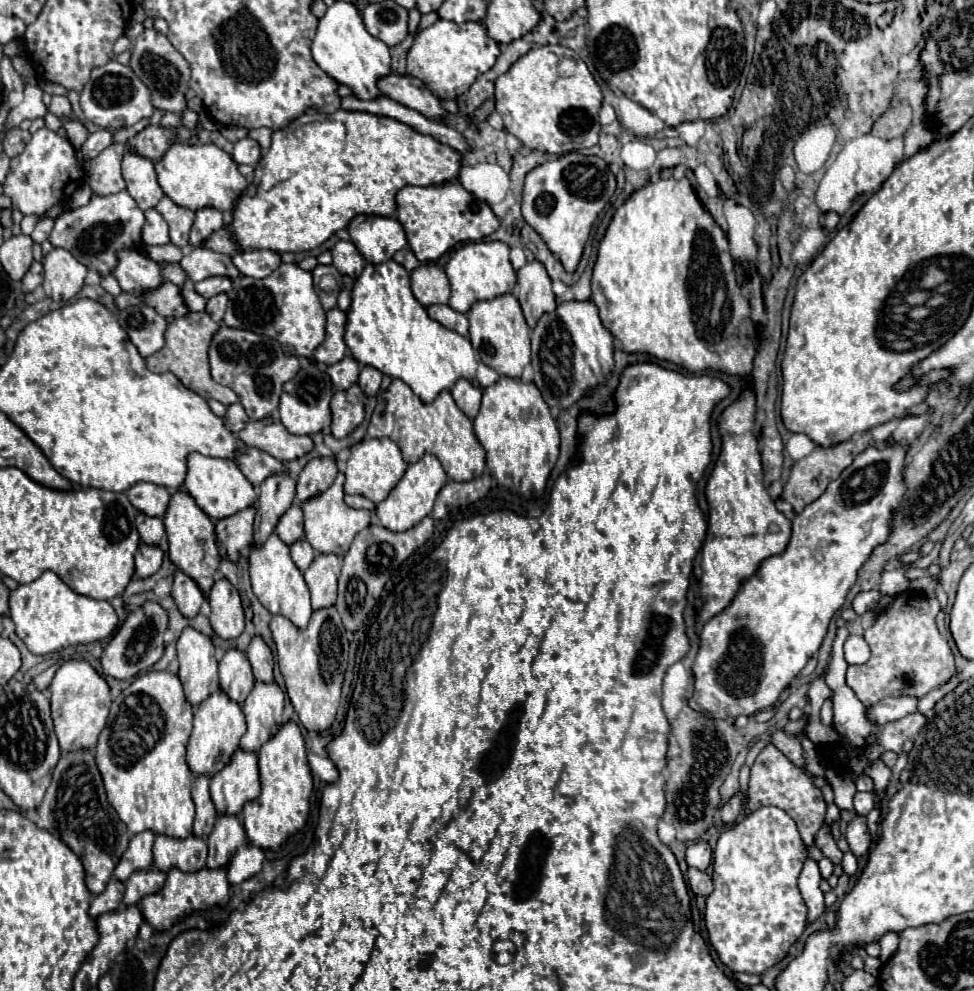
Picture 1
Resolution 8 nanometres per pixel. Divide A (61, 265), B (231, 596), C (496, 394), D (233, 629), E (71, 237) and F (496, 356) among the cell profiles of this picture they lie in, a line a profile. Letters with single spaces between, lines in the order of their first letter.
A
B D
C
E
F

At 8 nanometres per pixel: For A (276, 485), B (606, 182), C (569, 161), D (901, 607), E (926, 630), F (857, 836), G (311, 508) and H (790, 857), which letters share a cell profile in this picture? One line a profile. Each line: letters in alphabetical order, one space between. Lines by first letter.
A
B C
D E
F
G
H

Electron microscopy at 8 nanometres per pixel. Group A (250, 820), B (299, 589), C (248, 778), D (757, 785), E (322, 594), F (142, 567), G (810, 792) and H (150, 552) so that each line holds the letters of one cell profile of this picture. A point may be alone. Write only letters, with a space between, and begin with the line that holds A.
A
B
C
D G
E
F H

